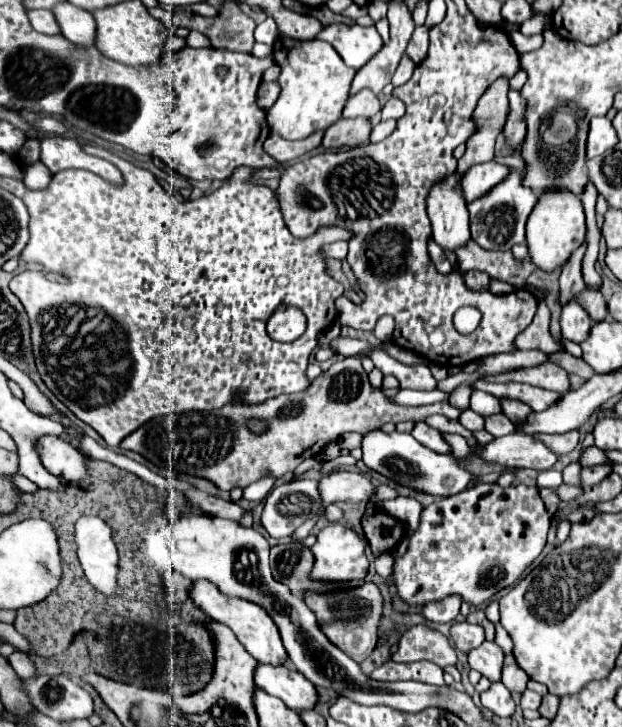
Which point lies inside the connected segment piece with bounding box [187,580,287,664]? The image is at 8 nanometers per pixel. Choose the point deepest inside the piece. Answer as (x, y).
(253, 627)

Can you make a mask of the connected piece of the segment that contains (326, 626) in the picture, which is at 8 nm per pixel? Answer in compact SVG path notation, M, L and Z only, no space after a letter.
M365 582L361 588L331 594L307 594L305 602L315 612L321 632L349 658L361 662L373 652L377 642L377 624L381 618L381 592L375 584Z

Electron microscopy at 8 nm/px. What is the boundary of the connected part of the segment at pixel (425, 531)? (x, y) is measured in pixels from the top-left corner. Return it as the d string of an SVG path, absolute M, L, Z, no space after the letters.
M481 484L455 496L435 500L423 508L419 528L409 536L407 552L395 560L393 572L385 582L395 586L397 596L409 606L425 606L457 594L469 606L483 608L499 590L517 584L531 562L543 552L551 518L557 512L559 502L561 500L553 488L525 484L513 484L507 488L501 488L499 484Z

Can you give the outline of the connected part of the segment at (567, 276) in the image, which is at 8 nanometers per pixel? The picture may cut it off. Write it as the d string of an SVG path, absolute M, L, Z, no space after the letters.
M585 244L579 250L575 250L571 260L561 270L561 278L559 278L559 304L571 302L571 298L575 298L585 288L583 276L581 276L583 252L585 252Z

